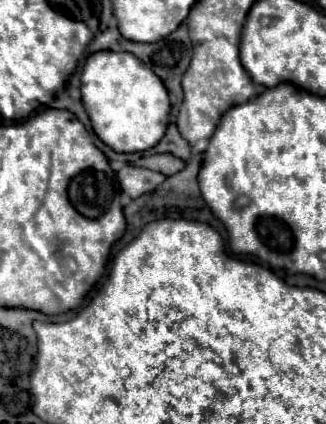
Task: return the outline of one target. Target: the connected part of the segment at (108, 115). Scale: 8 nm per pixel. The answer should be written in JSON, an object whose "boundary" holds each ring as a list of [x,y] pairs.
{"boundary":[[[95,52],[81,72],[81,94],[95,134],[115,152],[143,152],[153,148],[169,124],[167,88],[129,52]]]}

